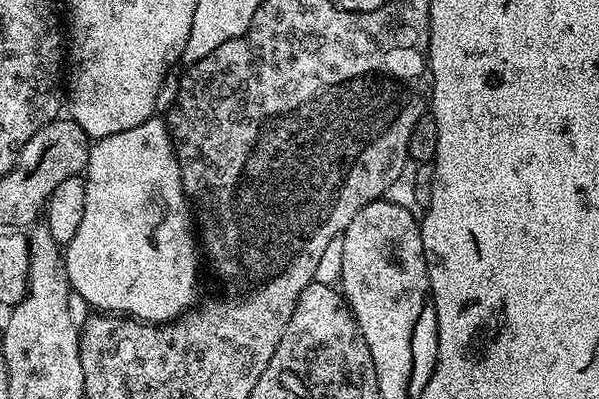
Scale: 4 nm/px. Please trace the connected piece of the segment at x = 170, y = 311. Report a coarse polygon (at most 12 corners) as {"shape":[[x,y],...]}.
{"shape":[[165,119],[88,151],[64,250],[97,311],[193,305],[194,218]]}

